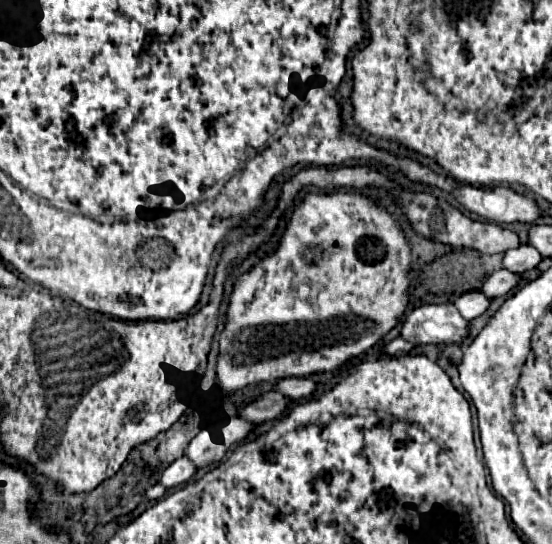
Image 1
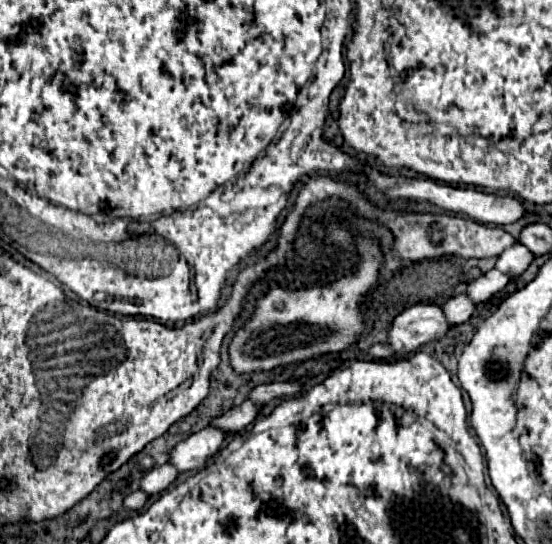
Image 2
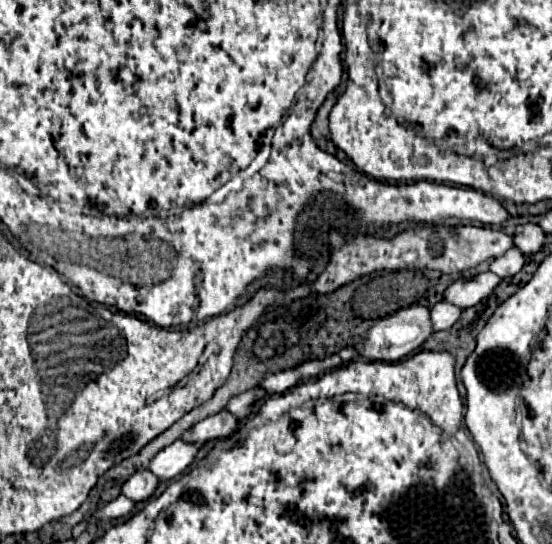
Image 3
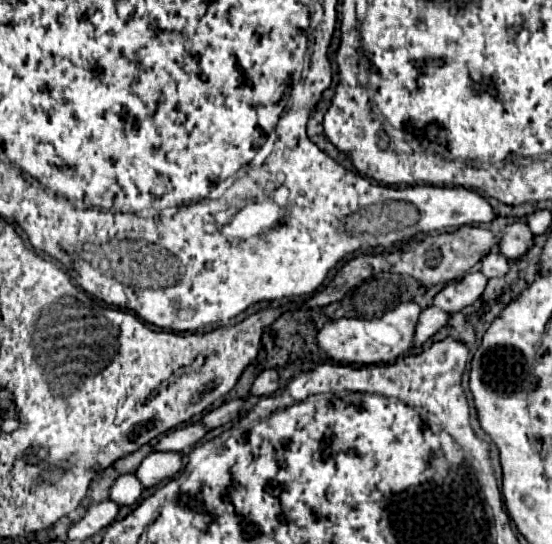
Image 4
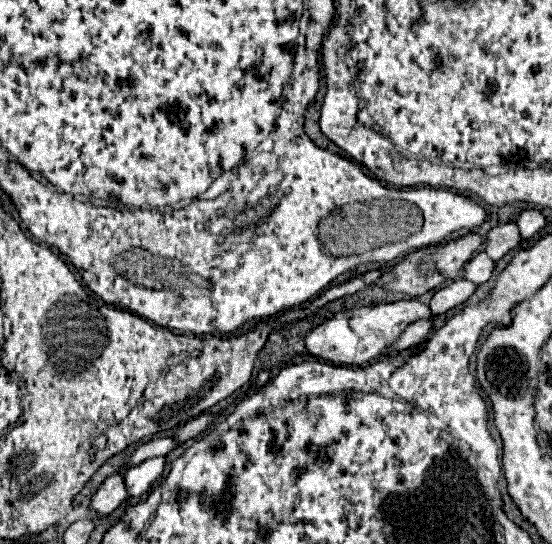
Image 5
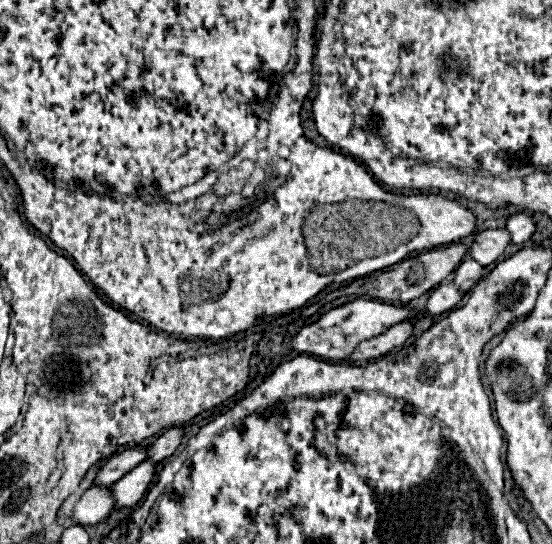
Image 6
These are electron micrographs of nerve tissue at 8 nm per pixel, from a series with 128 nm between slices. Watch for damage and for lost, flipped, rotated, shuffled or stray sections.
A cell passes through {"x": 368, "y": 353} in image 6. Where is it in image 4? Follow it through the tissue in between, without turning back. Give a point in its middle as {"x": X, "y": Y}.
{"x": 433, "y": 319}

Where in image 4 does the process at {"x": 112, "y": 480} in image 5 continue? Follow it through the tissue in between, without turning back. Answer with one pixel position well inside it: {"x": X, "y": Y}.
{"x": 127, "y": 490}

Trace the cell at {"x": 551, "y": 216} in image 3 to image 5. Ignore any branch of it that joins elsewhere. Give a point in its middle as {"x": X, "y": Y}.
{"x": 530, "y": 222}

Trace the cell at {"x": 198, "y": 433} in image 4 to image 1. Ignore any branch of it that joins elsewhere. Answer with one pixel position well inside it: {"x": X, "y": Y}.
{"x": 272, "y": 405}

